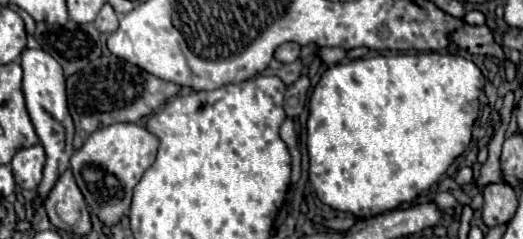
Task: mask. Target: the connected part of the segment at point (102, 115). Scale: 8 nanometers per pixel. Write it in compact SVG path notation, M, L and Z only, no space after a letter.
M116 56L98 58L96 62L88 64L84 70L76 72L74 76L66 78L66 90L68 90L68 108L76 124L74 134L74 150L78 150L84 140L96 132L96 128L106 128L108 124L118 122L132 122L138 124L144 116L148 116L154 108L150 106L152 100L158 104L168 98L172 98L180 88L172 82L164 82L142 68L120 60Z

